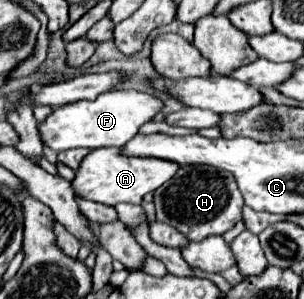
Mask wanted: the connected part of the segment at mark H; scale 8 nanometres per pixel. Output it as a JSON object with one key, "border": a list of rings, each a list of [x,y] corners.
{"border":[[[207,165],[179,167],[175,177],[171,177],[171,181],[163,183],[155,191],[153,201],[157,209],[157,219],[175,227],[189,241],[201,241],[207,235],[223,235],[237,221],[241,221],[243,209],[243,197],[231,173]]]}

